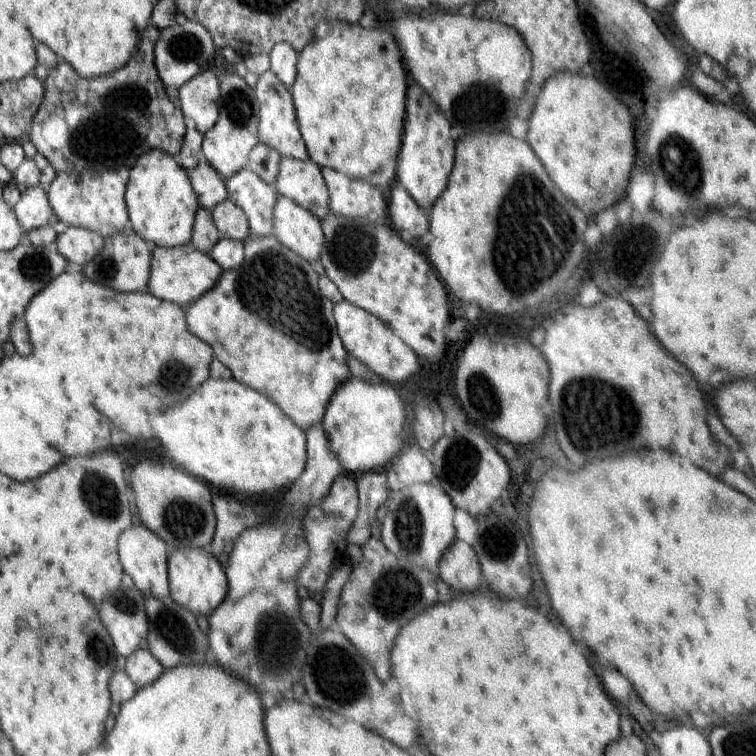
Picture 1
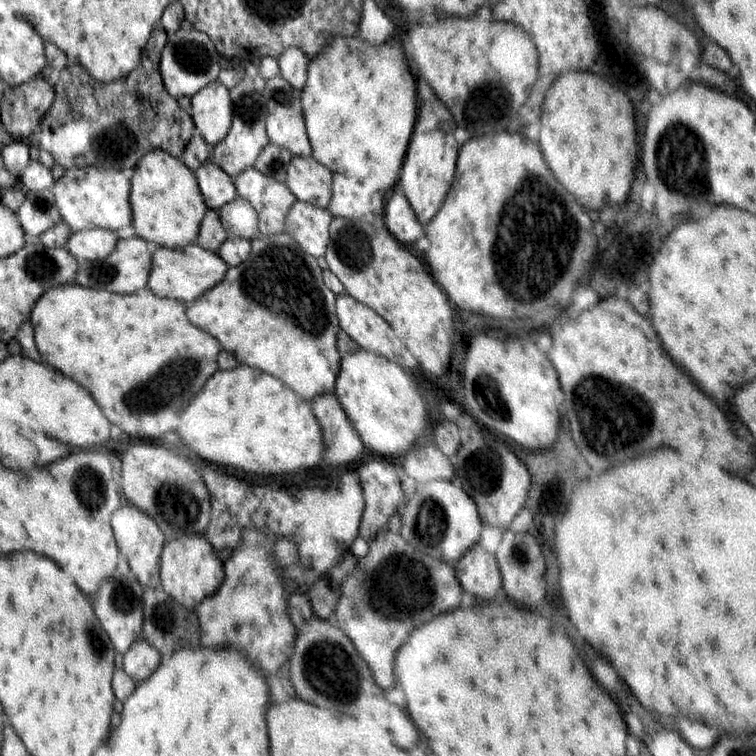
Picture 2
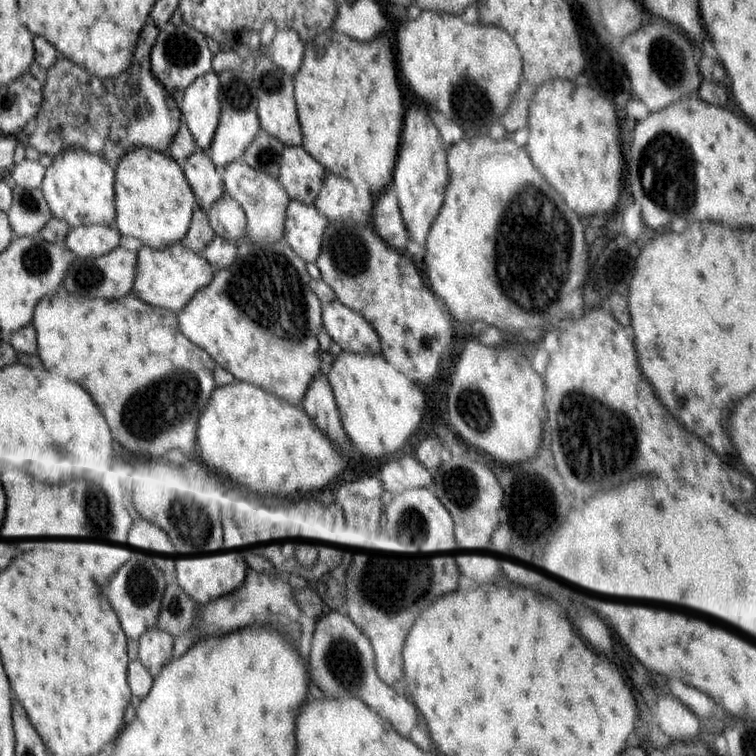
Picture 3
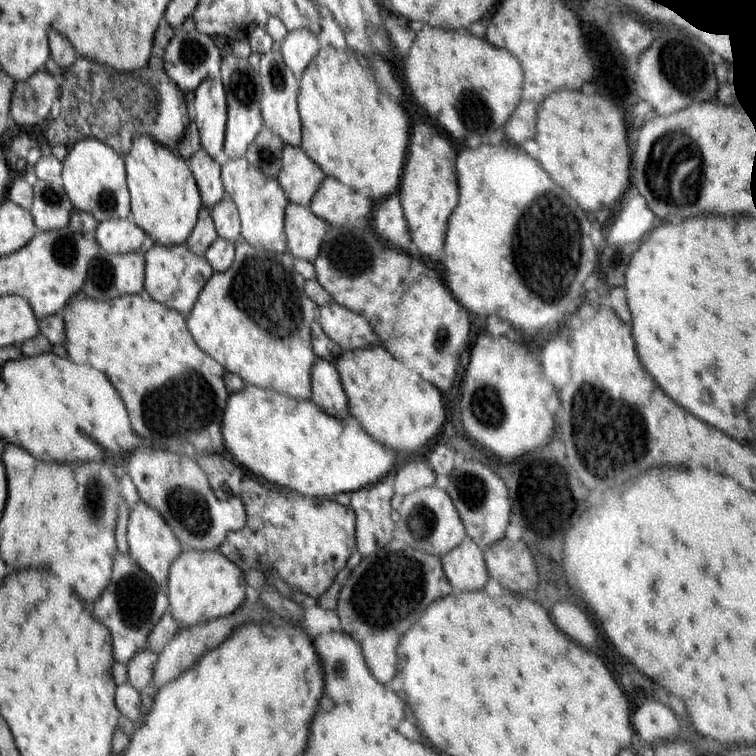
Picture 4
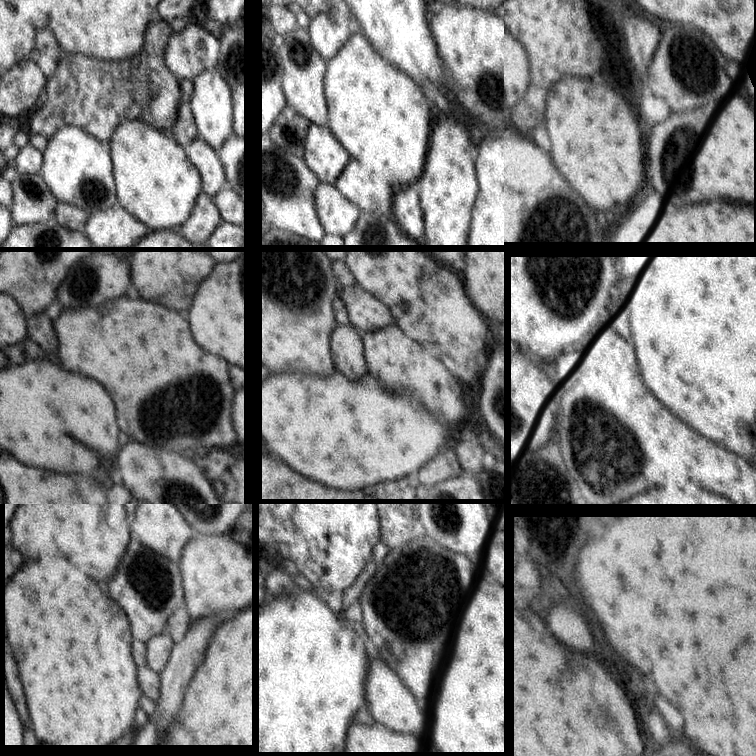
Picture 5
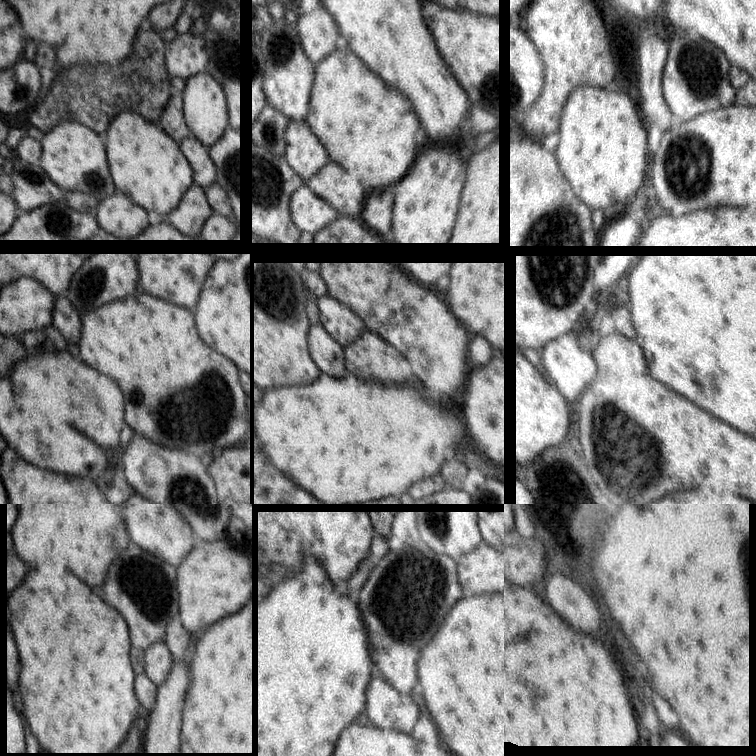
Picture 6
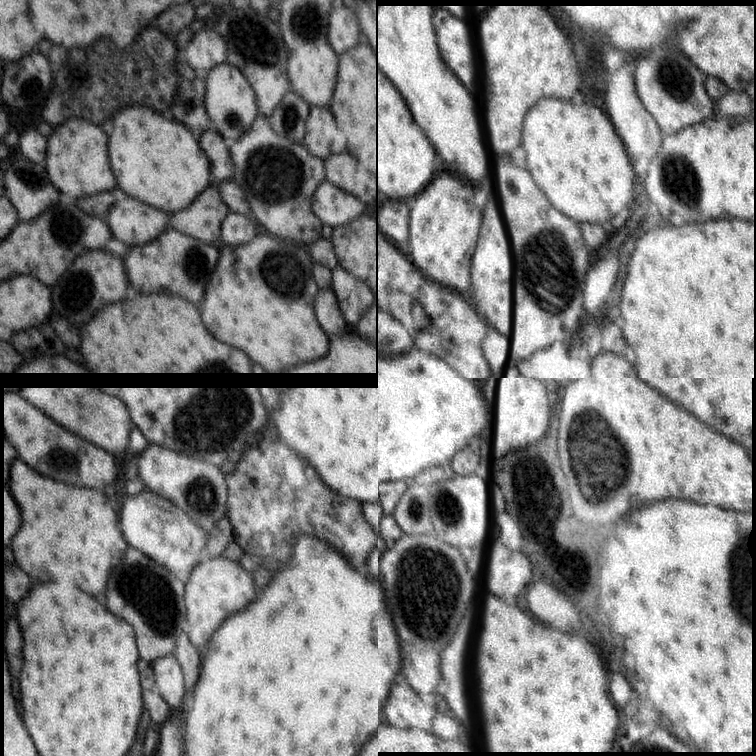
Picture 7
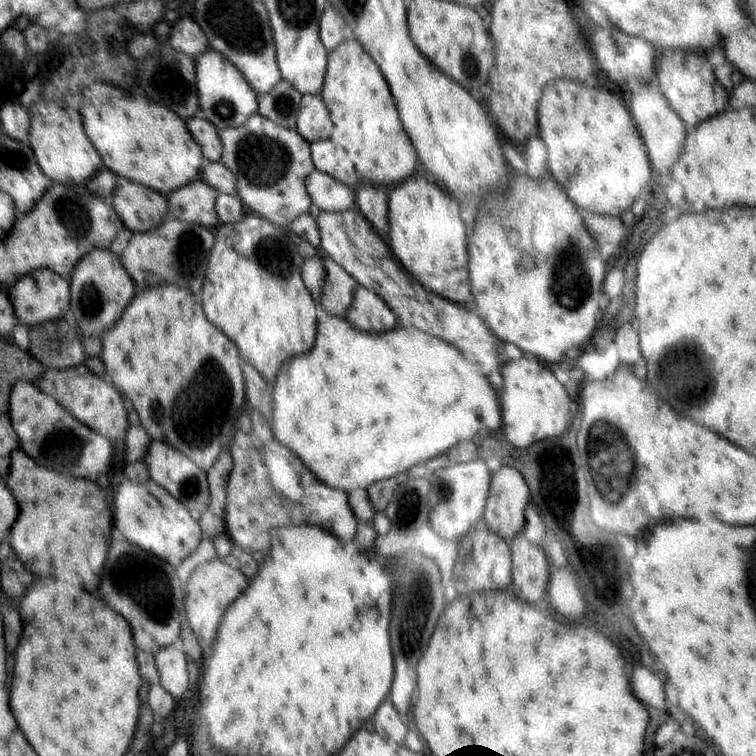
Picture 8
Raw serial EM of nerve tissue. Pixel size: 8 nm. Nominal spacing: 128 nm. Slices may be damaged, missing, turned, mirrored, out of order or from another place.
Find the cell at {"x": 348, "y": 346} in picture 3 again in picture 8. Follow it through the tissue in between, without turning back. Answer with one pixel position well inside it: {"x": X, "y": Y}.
{"x": 340, "y": 285}

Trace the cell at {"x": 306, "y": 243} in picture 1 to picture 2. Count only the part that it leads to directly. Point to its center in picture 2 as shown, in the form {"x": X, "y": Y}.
{"x": 310, "y": 225}

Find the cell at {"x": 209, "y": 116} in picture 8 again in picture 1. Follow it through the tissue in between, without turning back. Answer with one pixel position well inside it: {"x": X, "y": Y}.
{"x": 199, "y": 98}

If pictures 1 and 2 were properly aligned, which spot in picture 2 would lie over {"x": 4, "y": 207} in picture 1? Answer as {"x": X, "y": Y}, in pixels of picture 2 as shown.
{"x": 8, "y": 211}

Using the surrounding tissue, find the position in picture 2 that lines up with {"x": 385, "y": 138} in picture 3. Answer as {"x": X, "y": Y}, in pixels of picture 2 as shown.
{"x": 398, "y": 142}

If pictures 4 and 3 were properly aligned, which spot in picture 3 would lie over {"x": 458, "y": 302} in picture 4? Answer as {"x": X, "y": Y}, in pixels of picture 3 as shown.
{"x": 444, "y": 309}

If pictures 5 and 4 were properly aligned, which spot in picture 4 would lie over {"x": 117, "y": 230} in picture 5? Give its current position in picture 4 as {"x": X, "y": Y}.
{"x": 130, "y": 237}

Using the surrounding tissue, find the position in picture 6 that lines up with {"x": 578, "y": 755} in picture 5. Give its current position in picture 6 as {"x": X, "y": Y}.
{"x": 573, "y": 738}

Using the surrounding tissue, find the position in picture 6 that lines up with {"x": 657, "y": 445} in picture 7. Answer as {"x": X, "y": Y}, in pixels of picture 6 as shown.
{"x": 683, "y": 442}

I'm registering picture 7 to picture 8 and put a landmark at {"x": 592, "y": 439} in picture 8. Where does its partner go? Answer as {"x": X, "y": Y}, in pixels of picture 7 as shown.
{"x": 578, "y": 442}

